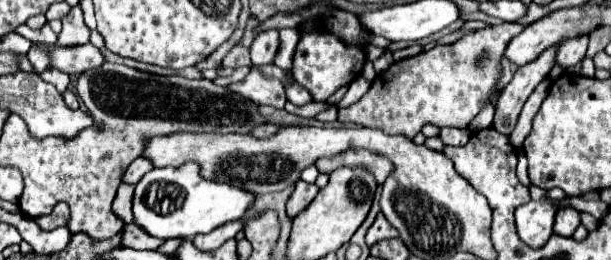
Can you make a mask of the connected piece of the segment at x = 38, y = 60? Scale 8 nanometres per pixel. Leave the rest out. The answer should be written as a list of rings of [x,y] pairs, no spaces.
[[[36,47],[28,51],[28,59],[30,59],[32,67],[34,67],[38,73],[42,73],[46,67],[50,67],[50,59],[46,59],[46,53],[44,53],[44,51],[38,51]]]

